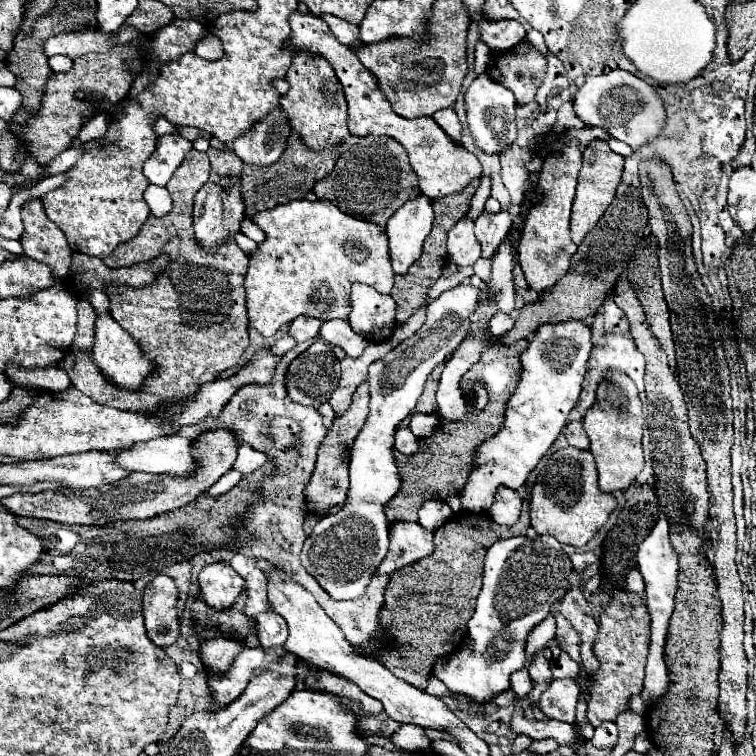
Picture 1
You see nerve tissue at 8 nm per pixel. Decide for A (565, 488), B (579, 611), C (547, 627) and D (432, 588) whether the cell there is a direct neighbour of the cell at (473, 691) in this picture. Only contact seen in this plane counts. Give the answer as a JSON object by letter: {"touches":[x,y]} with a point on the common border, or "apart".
{"A":{"touches":[553,537]},"B":{"touches":[561,598]},"C":{"touches":[529,634]},"D":{"touches":[482,576]}}

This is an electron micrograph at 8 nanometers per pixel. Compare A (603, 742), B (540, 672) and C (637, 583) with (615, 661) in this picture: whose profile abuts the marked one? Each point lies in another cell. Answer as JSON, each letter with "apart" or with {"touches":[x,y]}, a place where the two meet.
{"A":{"touches":[604,721]},"B":"apart","C":{"touches":[636,594]}}

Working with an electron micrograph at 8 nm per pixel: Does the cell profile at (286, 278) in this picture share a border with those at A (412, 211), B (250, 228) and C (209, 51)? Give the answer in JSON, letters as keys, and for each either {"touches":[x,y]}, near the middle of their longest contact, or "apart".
{"A":{"touches":[389,252]},"B":{"touches":[261,229]},"C":"apart"}

